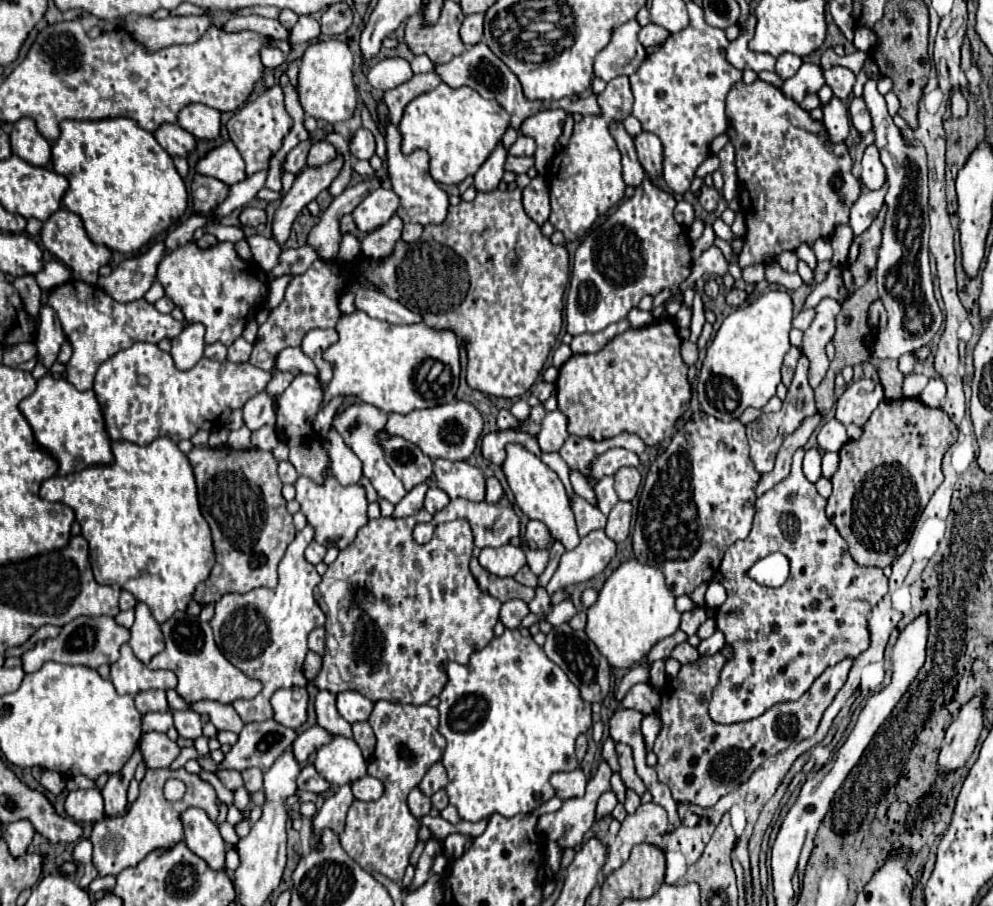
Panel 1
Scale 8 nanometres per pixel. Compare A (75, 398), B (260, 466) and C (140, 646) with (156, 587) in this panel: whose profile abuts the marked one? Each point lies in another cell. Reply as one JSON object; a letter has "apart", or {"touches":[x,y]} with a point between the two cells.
{"A":{"touches":[92,464]},"B":{"touches":[206,523]},"C":{"touches":[150,611]}}

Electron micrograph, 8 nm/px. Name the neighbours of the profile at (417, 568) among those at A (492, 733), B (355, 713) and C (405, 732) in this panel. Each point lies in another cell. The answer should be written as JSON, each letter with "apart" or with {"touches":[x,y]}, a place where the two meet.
{"A":{"touches":[461,664]},"B":{"touches":[358,693]},"C":{"touches":[400,703]}}

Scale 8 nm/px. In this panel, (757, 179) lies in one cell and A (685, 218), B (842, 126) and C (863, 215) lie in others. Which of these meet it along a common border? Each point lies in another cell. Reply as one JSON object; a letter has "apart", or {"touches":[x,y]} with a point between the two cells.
{"A":"apart","B":{"touches":[827,137]},"C":{"touches":[852,206]}}

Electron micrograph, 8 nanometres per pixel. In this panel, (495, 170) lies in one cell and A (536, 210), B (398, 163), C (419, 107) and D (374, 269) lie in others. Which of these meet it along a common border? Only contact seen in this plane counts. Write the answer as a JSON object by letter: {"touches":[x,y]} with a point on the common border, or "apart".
{"A":"apart","B":"apart","C":{"touches":[487,157]},"D":{"touches":[487,191]}}

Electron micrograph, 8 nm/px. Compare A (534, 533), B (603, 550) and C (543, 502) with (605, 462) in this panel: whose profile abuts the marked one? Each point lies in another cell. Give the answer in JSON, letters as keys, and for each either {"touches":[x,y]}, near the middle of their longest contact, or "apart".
{"A":"apart","B":"apart","C":"apart"}

